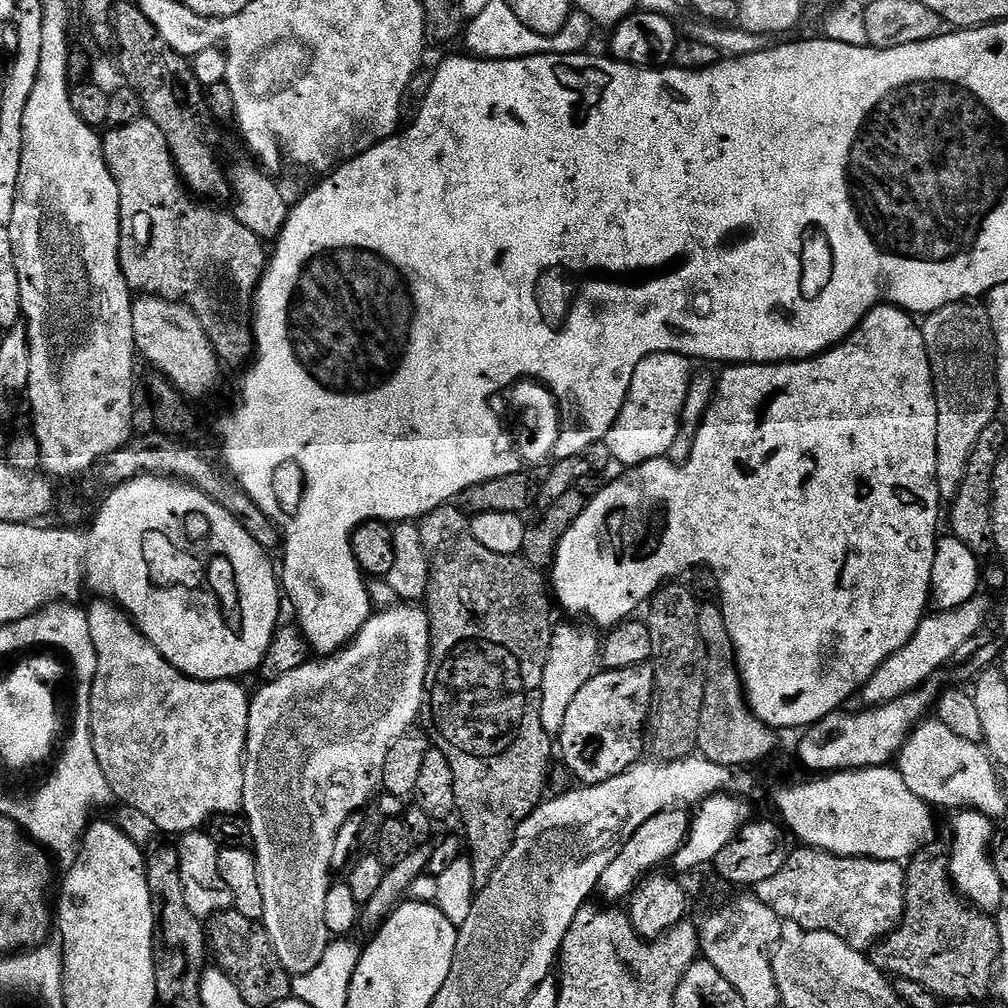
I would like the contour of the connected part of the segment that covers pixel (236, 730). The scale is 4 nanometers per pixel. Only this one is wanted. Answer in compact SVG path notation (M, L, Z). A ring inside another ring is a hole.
M96 598L92 605L87 605L90 622L90 638L94 638L94 650L98 654L98 670L92 683L92 737L94 738L94 754L98 758L98 766L102 766L102 774L106 774L106 782L110 782L110 790L115 799L120 799L128 808L141 812L143 819L149 819L161 833L194 832L203 829L213 816L236 814L244 807L244 754L248 750L248 727L250 726L250 708L252 701L250 692L243 688L239 679L234 680L195 680L166 662L162 654L158 654L155 646L136 629L131 616L119 604L107 599Z

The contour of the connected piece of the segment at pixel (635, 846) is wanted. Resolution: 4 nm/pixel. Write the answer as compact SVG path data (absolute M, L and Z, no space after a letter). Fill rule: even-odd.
M671 808L662 814L654 814L650 822L645 822L643 826L638 826L638 830L634 830L630 842L622 846L622 854L618 854L618 858L614 858L610 866L606 866L606 874L602 874L598 892L608 899L605 901L627 901L646 874L664 866L664 863L667 865L672 857L678 854L689 832L690 816L688 812L687 814L684 812L687 811Z

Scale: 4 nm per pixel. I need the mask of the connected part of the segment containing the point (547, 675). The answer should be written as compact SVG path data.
M568 622L572 624L555 625L552 633L552 641L550 642L550 654L546 658L546 670L544 671L544 681L540 689L542 690L542 710L540 717L542 718L542 726L546 726L549 734L558 734L562 730L562 726L566 722L566 710L570 710L570 702L574 702L574 698L578 695L578 690L582 690L582 686L586 686L586 682L590 682L590 678L595 676L601 667L600 650L602 647L601 637L591 627L579 628L579 623Z

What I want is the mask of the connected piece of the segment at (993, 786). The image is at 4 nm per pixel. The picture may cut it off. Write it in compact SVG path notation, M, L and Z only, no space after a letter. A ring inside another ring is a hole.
M928 718L917 724L899 754L898 769L912 793L928 805L972 809L991 818L999 818L1004 812L1004 792L992 757L980 744L958 738L939 718Z

